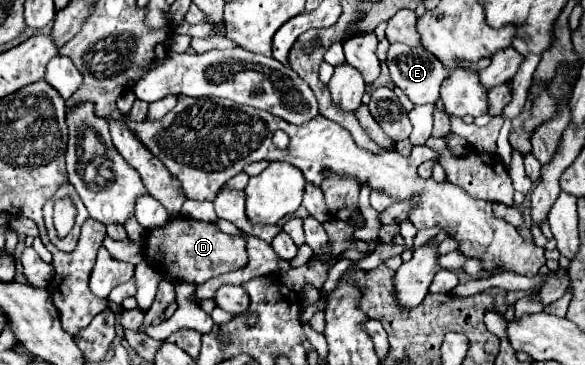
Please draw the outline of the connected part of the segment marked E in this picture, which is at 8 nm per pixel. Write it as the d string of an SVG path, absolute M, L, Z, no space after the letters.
M392 43L386 65L394 85L398 85L414 105L436 103L440 85L446 79L444 65L422 47Z

